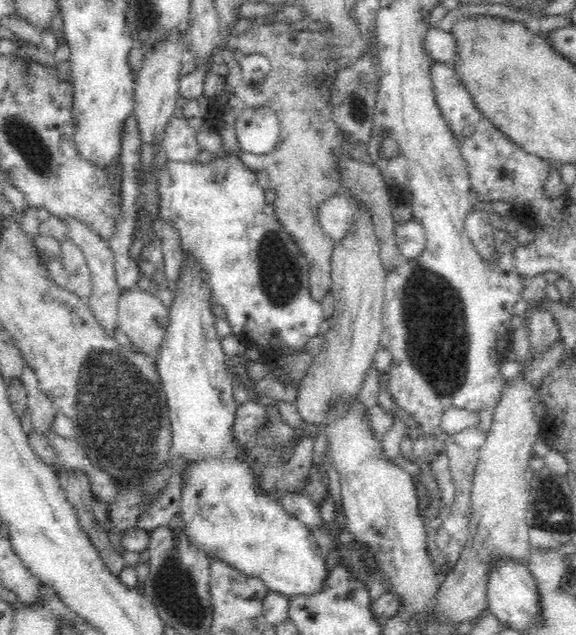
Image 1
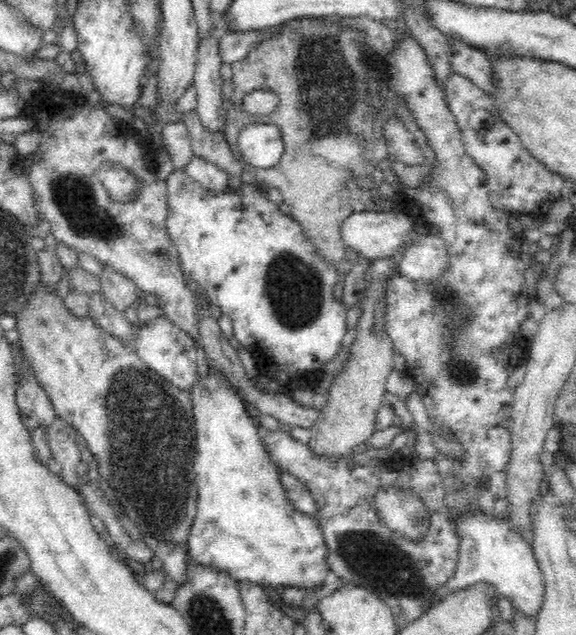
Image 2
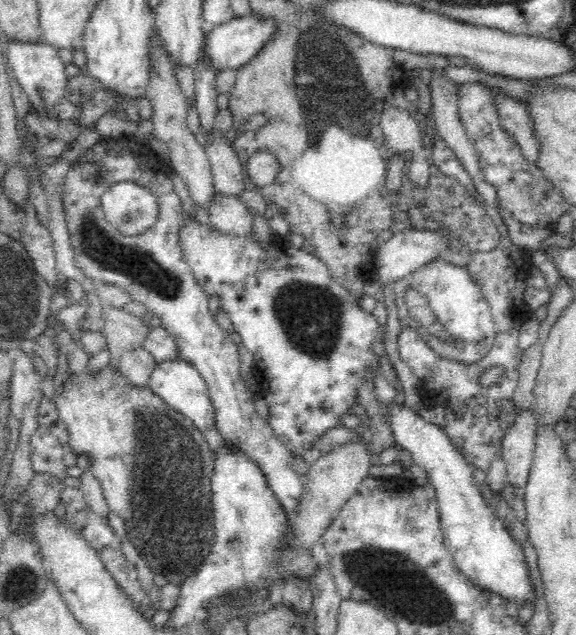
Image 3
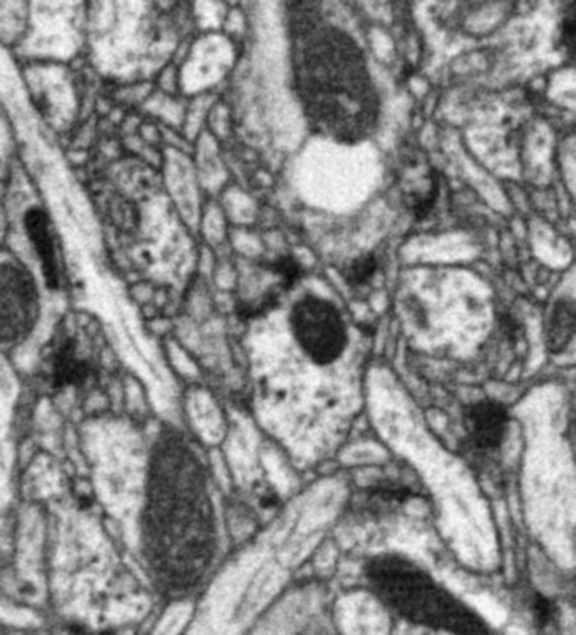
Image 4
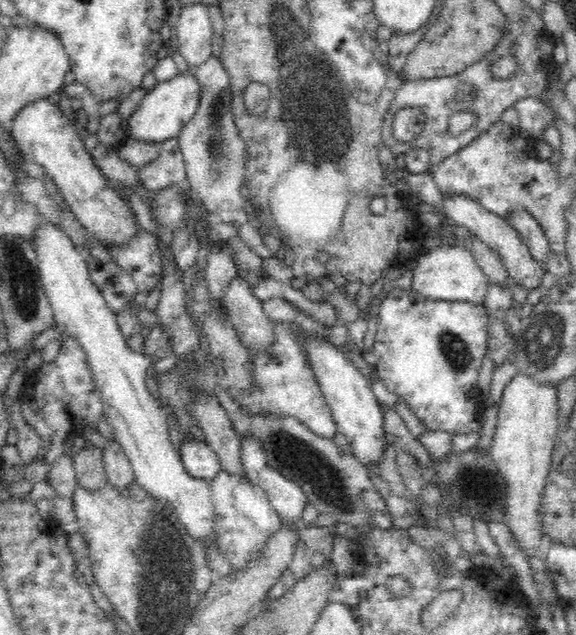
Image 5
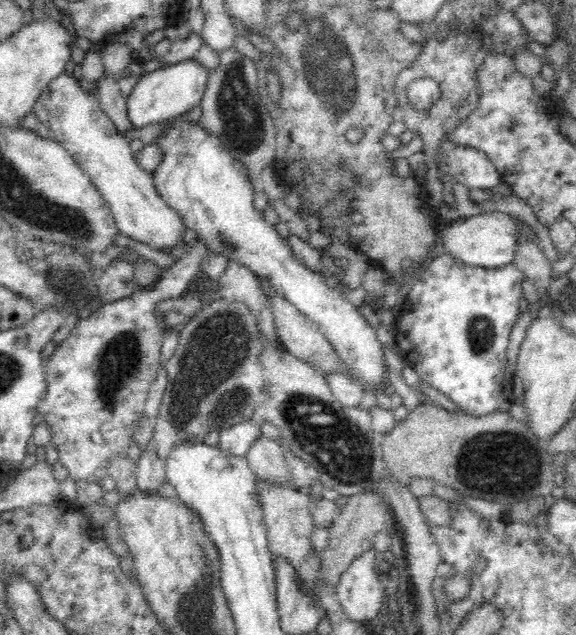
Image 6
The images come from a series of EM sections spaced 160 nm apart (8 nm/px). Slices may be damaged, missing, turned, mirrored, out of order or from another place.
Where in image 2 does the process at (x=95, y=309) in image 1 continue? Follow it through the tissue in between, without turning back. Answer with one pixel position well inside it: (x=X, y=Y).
(x=121, y=291)

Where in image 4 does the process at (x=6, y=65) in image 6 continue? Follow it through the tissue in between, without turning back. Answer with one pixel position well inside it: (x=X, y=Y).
(x=58, y=14)

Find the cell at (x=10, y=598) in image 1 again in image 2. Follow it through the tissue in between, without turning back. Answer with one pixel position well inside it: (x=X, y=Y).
(x=7, y=610)

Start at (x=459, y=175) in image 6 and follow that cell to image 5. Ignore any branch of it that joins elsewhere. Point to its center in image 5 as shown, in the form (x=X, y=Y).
(x=523, y=270)

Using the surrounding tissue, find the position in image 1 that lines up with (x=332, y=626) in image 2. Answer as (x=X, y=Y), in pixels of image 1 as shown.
(x=306, y=617)

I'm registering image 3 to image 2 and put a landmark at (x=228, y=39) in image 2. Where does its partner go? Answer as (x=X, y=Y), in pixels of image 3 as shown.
(x=234, y=58)

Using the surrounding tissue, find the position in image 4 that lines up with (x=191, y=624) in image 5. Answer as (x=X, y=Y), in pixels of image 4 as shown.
(x=218, y=595)

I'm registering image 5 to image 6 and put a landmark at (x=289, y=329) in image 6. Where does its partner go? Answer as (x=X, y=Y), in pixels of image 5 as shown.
(x=266, y=359)

